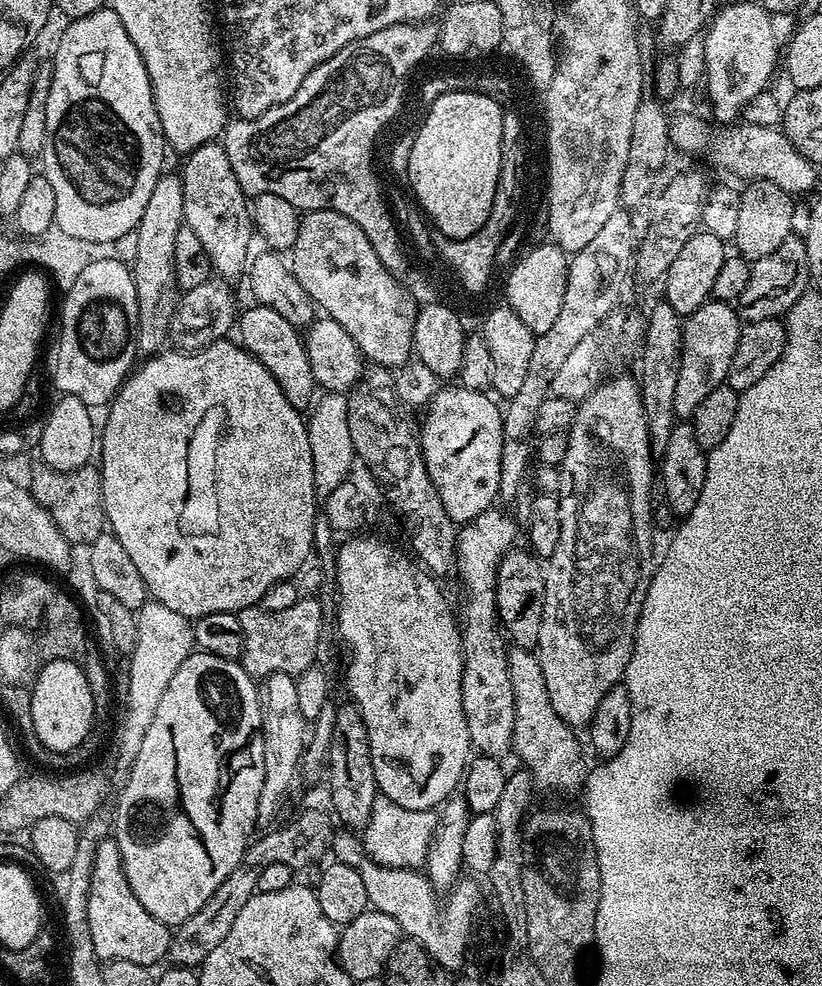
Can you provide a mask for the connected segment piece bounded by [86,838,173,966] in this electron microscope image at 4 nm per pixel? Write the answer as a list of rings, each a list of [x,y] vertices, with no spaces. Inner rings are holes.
[[[105,838],[96,846],[86,902],[86,918],[88,938],[101,961],[121,960],[141,966],[153,966],[152,964],[167,957],[173,933],[169,925],[154,918],[154,914],[150,914],[146,906],[138,902],[134,890],[130,890],[115,839]]]

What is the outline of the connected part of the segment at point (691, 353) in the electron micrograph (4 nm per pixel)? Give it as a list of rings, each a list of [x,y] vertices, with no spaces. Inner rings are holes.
[[[709,299],[707,304],[691,312],[683,321],[683,325],[684,337],[678,366],[678,387],[674,390],[673,410],[677,417],[690,418],[694,410],[698,410],[702,398],[706,398],[710,390],[719,388],[725,383],[734,350],[738,347],[742,321],[737,309],[731,303]]]

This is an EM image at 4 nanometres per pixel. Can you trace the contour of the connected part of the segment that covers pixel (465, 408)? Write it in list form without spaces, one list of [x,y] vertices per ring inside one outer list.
[[[441,387],[427,403],[428,413],[418,443],[432,485],[442,498],[442,506],[446,506],[446,514],[458,526],[463,526],[497,503],[503,422],[501,409],[496,409],[491,395],[455,387]]]

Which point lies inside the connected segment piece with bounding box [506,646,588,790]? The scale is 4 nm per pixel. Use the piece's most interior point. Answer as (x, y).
(546, 745)

